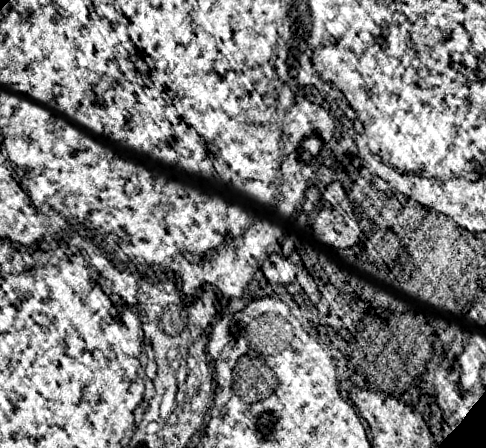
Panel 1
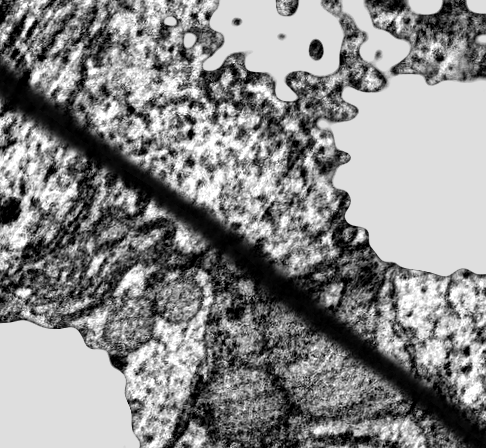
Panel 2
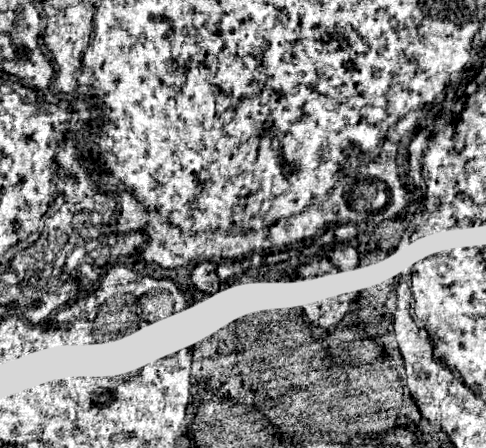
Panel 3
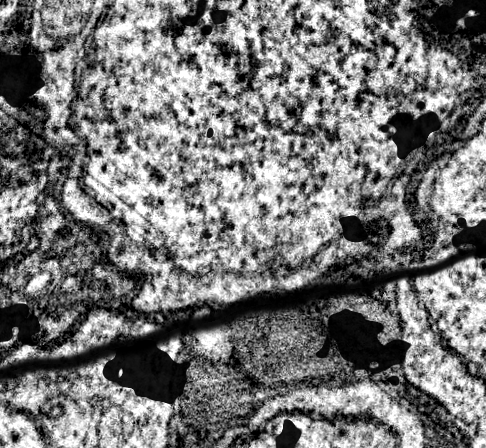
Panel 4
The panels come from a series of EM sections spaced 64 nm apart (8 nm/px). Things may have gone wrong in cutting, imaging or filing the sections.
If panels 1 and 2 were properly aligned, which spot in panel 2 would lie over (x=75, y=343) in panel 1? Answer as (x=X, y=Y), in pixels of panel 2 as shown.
(x=43, y=161)

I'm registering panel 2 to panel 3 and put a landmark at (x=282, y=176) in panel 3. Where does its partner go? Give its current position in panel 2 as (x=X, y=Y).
(x=268, y=222)

